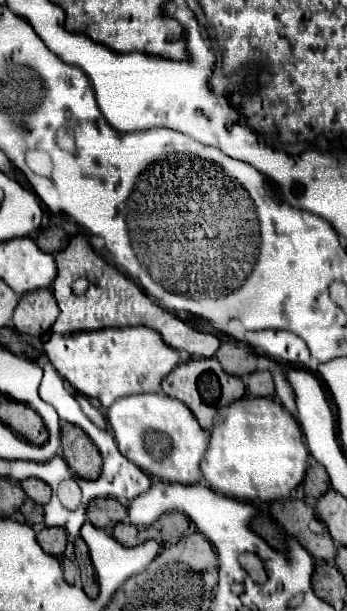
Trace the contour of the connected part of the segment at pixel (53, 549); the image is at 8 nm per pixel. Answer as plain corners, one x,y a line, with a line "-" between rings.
43,528
39,534
37,534
37,542
39,546
51,554
51,556
59,556
65,552
65,546
67,546
67,532
61,530
61,528

